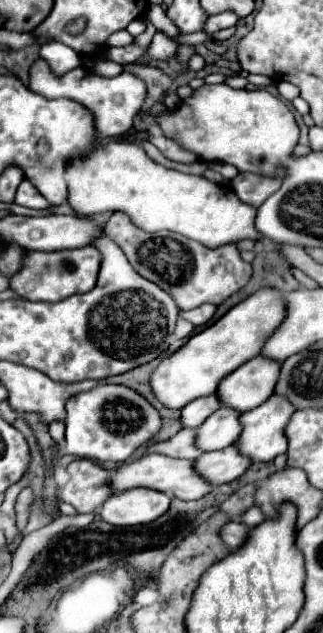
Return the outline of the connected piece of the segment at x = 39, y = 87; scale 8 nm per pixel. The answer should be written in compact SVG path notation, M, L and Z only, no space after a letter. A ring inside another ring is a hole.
M38 59L32 65L28 87L46 99L68 97L68 99L74 99L74 101L82 103L84 107L88 107L96 119L96 129L98 129L100 137L120 137L126 131L130 131L134 117L138 115L138 111L142 109L142 103L146 99L146 83L130 71L122 71L120 75L108 79L108 77L102 77L96 73L88 73L84 67L76 67L62 77L54 77L54 73L48 69L48 65L42 59Z

